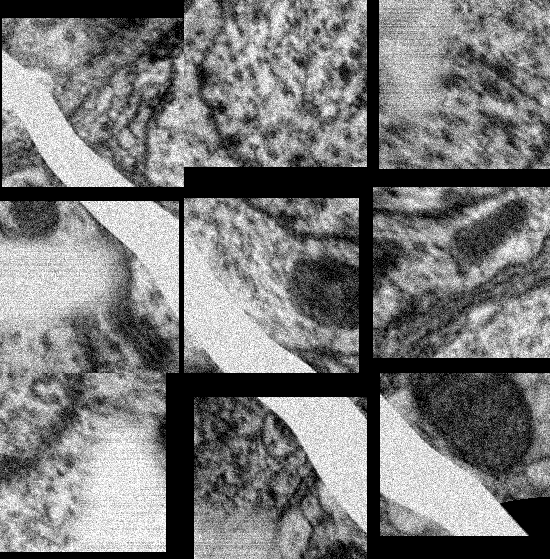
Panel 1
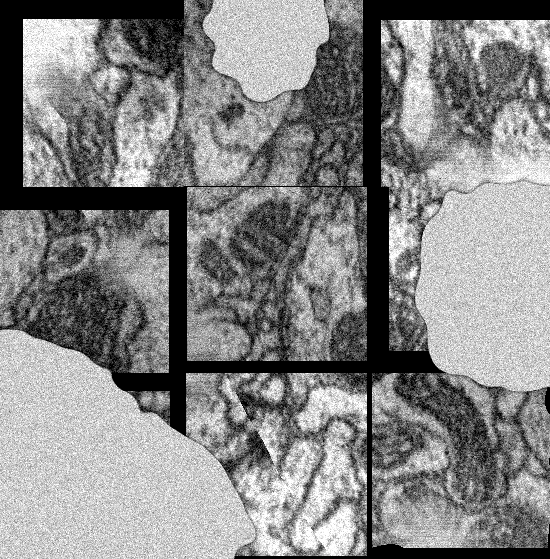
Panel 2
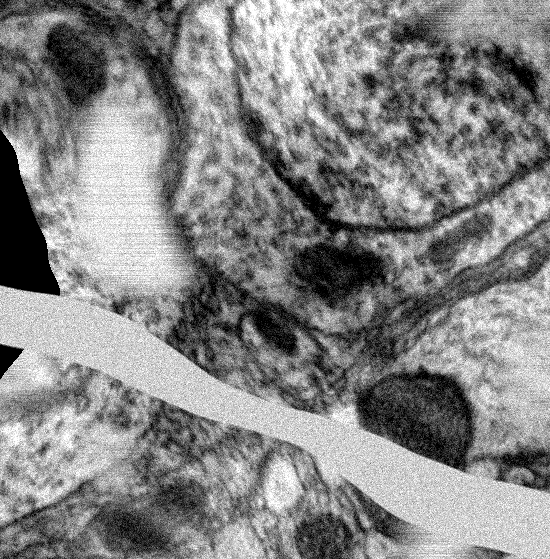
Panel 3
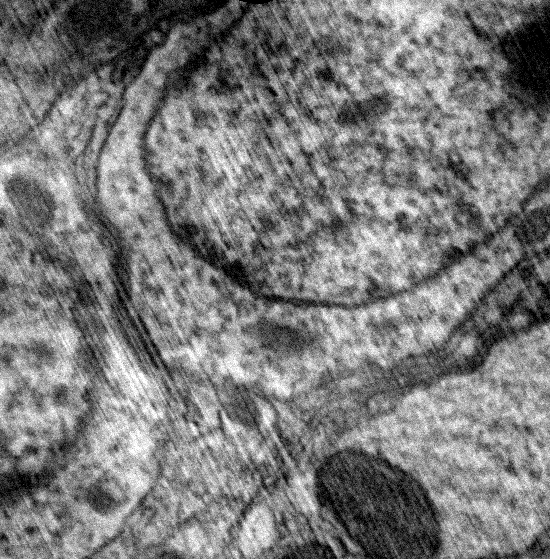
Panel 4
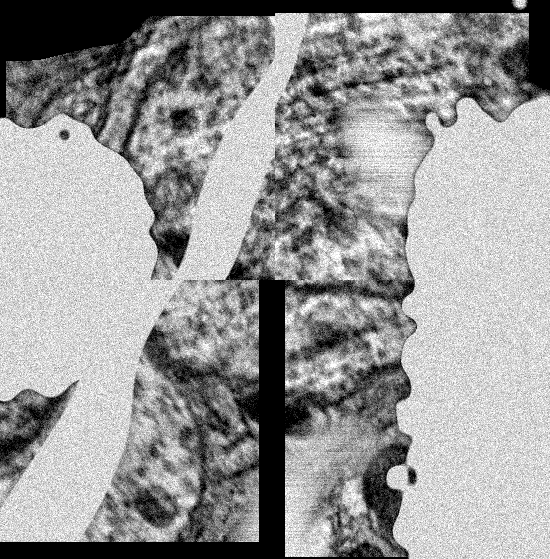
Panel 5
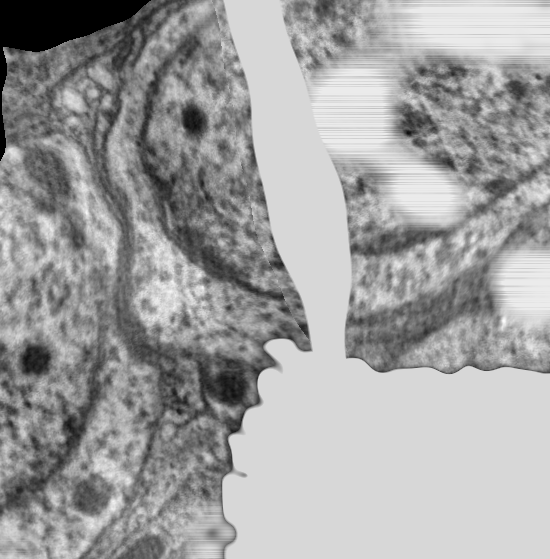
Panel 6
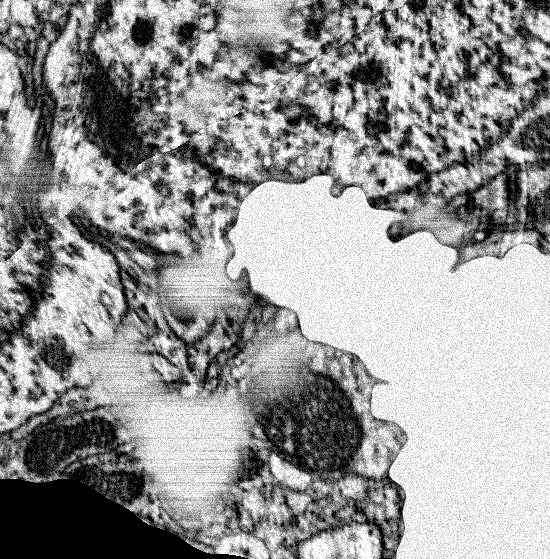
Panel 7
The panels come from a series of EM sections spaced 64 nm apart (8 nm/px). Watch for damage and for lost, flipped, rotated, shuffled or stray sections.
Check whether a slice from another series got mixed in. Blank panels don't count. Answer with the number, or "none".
2

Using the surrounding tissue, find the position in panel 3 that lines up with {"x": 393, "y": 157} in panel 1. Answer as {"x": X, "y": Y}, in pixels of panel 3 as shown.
{"x": 404, "y": 173}

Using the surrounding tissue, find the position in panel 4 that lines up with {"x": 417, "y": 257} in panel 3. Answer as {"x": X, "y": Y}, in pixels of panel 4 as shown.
{"x": 355, "y": 335}

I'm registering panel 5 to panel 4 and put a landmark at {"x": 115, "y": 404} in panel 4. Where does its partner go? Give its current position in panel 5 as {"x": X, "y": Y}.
{"x": 137, "y": 405}

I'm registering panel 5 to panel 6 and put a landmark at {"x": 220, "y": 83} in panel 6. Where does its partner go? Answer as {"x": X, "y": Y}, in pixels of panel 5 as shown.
{"x": 212, "y": 83}

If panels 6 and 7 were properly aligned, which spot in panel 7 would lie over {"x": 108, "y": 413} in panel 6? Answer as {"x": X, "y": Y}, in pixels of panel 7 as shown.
{"x": 63, "y": 286}

